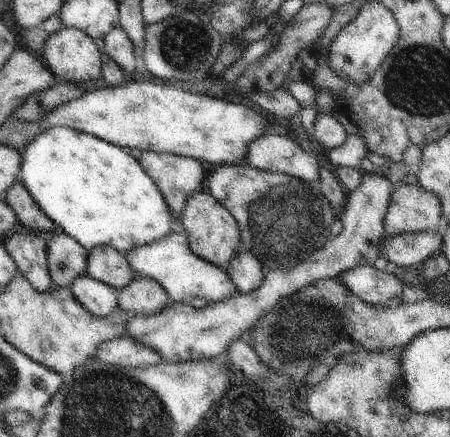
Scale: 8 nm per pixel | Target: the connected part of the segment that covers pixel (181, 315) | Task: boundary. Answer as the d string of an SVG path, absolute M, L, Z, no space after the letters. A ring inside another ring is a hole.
M363 171L362 184L351 193L348 193L345 200L344 213L341 216L343 230L339 235L332 237L320 250L314 251L304 262L287 269L274 269L268 272L263 278L263 283L254 290L242 294L238 292L230 298L209 303L201 309L189 305L188 302L172 303L166 305L159 313L151 315L134 316L126 326L126 334L140 339L144 344L160 351L163 362L167 363L182 361L201 361L202 359L214 359L223 357L235 340L241 338L246 330L252 329L260 322L264 315L279 306L279 302L285 298L292 297L300 291L307 289L313 284L318 284L322 279L338 278L340 273L352 270L356 267L372 265L374 260L380 256L379 244L385 236L384 219L387 213L391 194L394 188L390 181L376 172L366 173Z

